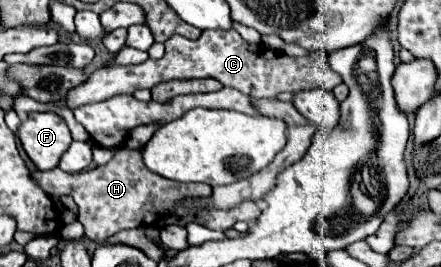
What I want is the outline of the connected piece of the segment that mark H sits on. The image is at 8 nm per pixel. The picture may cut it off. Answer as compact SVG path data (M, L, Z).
M121 148L107 164L95 166L91 170L83 170L77 174L67 174L59 168L53 168L49 172L31 172L31 178L53 198L59 200L61 194L71 194L79 206L77 220L85 228L85 236L93 242L101 240L105 242L109 236L125 230L135 228L143 224L157 222L159 216L175 216L175 224L185 226L187 222L199 222L211 230L225 230L231 228L237 220L253 220L261 214L257 202L245 202L231 210L203 210L203 208L185 208L181 204L183 198L189 196L209 196L211 186L207 184L177 184L173 180L165 180L163 176L157 176L155 172L149 172L145 164L141 162L139 150Z

